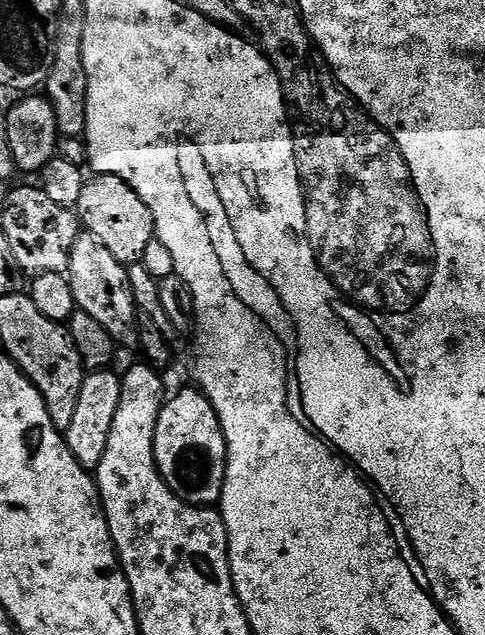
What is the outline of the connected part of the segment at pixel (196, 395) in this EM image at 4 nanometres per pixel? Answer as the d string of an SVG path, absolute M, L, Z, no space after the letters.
M195 387L184 388L181 392L176 392L167 397L164 402L164 409L158 414L158 426L154 430L154 458L158 470L162 474L162 478L166 482L166 486L170 486L170 490L178 498L182 498L187 504L196 504L200 508L207 508L209 506L219 505L220 495L224 493L224 479L226 478L226 466L228 465L228 443L220 429L218 422L218 414L214 410L214 406L208 399L205 398L203 392L197 390Z

